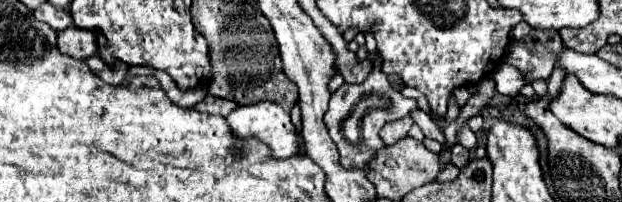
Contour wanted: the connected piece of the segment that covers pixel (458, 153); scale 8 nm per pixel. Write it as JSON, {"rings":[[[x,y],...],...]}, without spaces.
{"rings":[[[454,145],[452,147],[452,163],[458,167],[464,167],[468,161],[470,161],[470,151],[460,145]]]}

